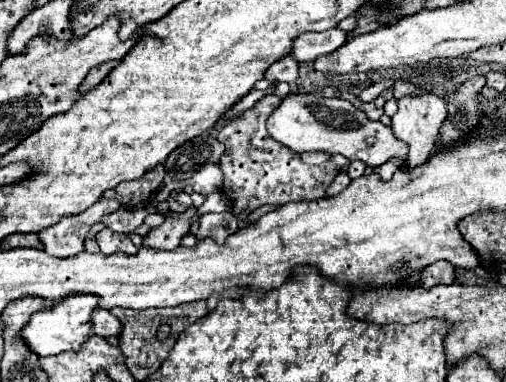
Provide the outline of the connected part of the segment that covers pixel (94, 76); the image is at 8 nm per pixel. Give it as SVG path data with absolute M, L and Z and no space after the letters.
M103 62L101 66L95 66L95 68L91 68L89 70L89 74L87 74L87 78L83 80L83 84L79 86L79 90L81 90L81 94L83 92L87 92L87 90L91 90L91 88L95 88L99 82L103 82L103 78L117 66L119 62Z

